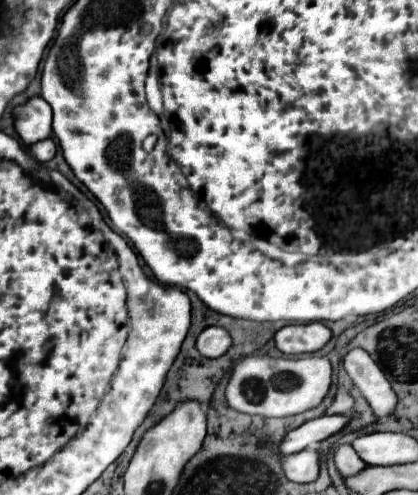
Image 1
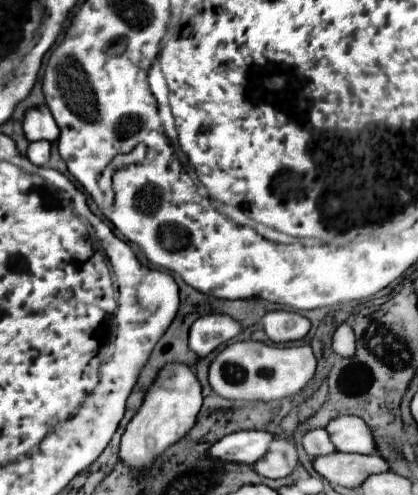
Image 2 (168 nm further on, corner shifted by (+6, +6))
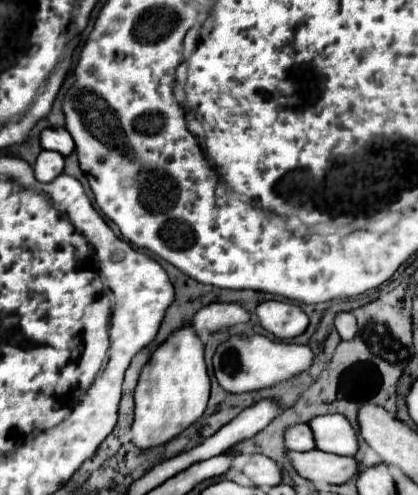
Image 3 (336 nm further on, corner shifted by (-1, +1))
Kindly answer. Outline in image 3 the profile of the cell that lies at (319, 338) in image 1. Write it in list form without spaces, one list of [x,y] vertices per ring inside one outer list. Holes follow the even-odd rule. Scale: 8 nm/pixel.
[[[269,300],[269,302],[259,304],[255,312],[261,320],[261,326],[279,340],[301,336],[309,326],[309,318],[293,302]]]

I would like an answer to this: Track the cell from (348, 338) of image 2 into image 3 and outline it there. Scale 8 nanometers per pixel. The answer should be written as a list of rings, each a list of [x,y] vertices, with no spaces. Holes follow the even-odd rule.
[[[351,312],[337,314],[337,318],[335,318],[335,328],[337,328],[341,340],[351,340],[351,338],[355,338],[355,334],[357,334],[357,330],[359,330],[359,328],[357,328],[357,322],[355,322],[355,316],[353,316]]]

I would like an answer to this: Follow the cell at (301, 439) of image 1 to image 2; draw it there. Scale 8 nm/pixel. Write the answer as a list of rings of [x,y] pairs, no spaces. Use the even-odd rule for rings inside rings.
[[[236,431],[216,441],[206,455],[218,461],[252,465],[268,451],[270,443],[272,435],[266,431]]]

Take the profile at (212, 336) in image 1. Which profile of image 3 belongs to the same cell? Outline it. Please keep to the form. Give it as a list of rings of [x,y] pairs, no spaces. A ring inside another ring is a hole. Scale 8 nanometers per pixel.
[[[209,304],[201,308],[193,318],[193,330],[201,338],[203,334],[215,334],[237,324],[247,324],[251,320],[249,312],[239,304]]]

